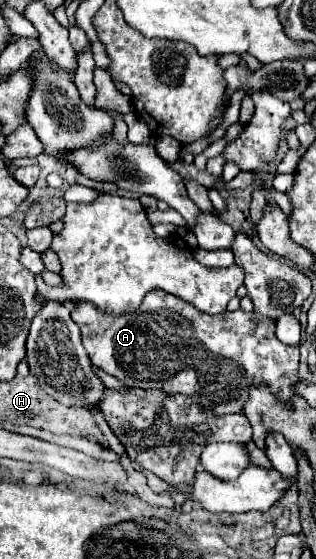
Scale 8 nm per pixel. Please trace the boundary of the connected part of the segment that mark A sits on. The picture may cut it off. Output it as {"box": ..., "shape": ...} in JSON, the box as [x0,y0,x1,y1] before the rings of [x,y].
{"box":[70,290,300,416],"shape":[[[162,290],[148,292],[136,312],[122,316],[106,316],[86,300],[74,304],[76,308],[70,312],[70,316],[82,332],[82,344],[92,364],[130,388],[156,388],[168,394],[186,394],[194,398],[202,408],[212,410],[218,416],[242,412],[248,390],[254,384],[268,384],[274,396],[278,396],[280,400],[294,396],[292,384],[298,382],[300,350],[298,344],[288,346],[276,338],[276,320],[258,316],[256,312],[244,312],[242,308],[238,308],[236,312],[210,316],[198,312],[198,308],[186,304],[178,296],[166,294]]]}

